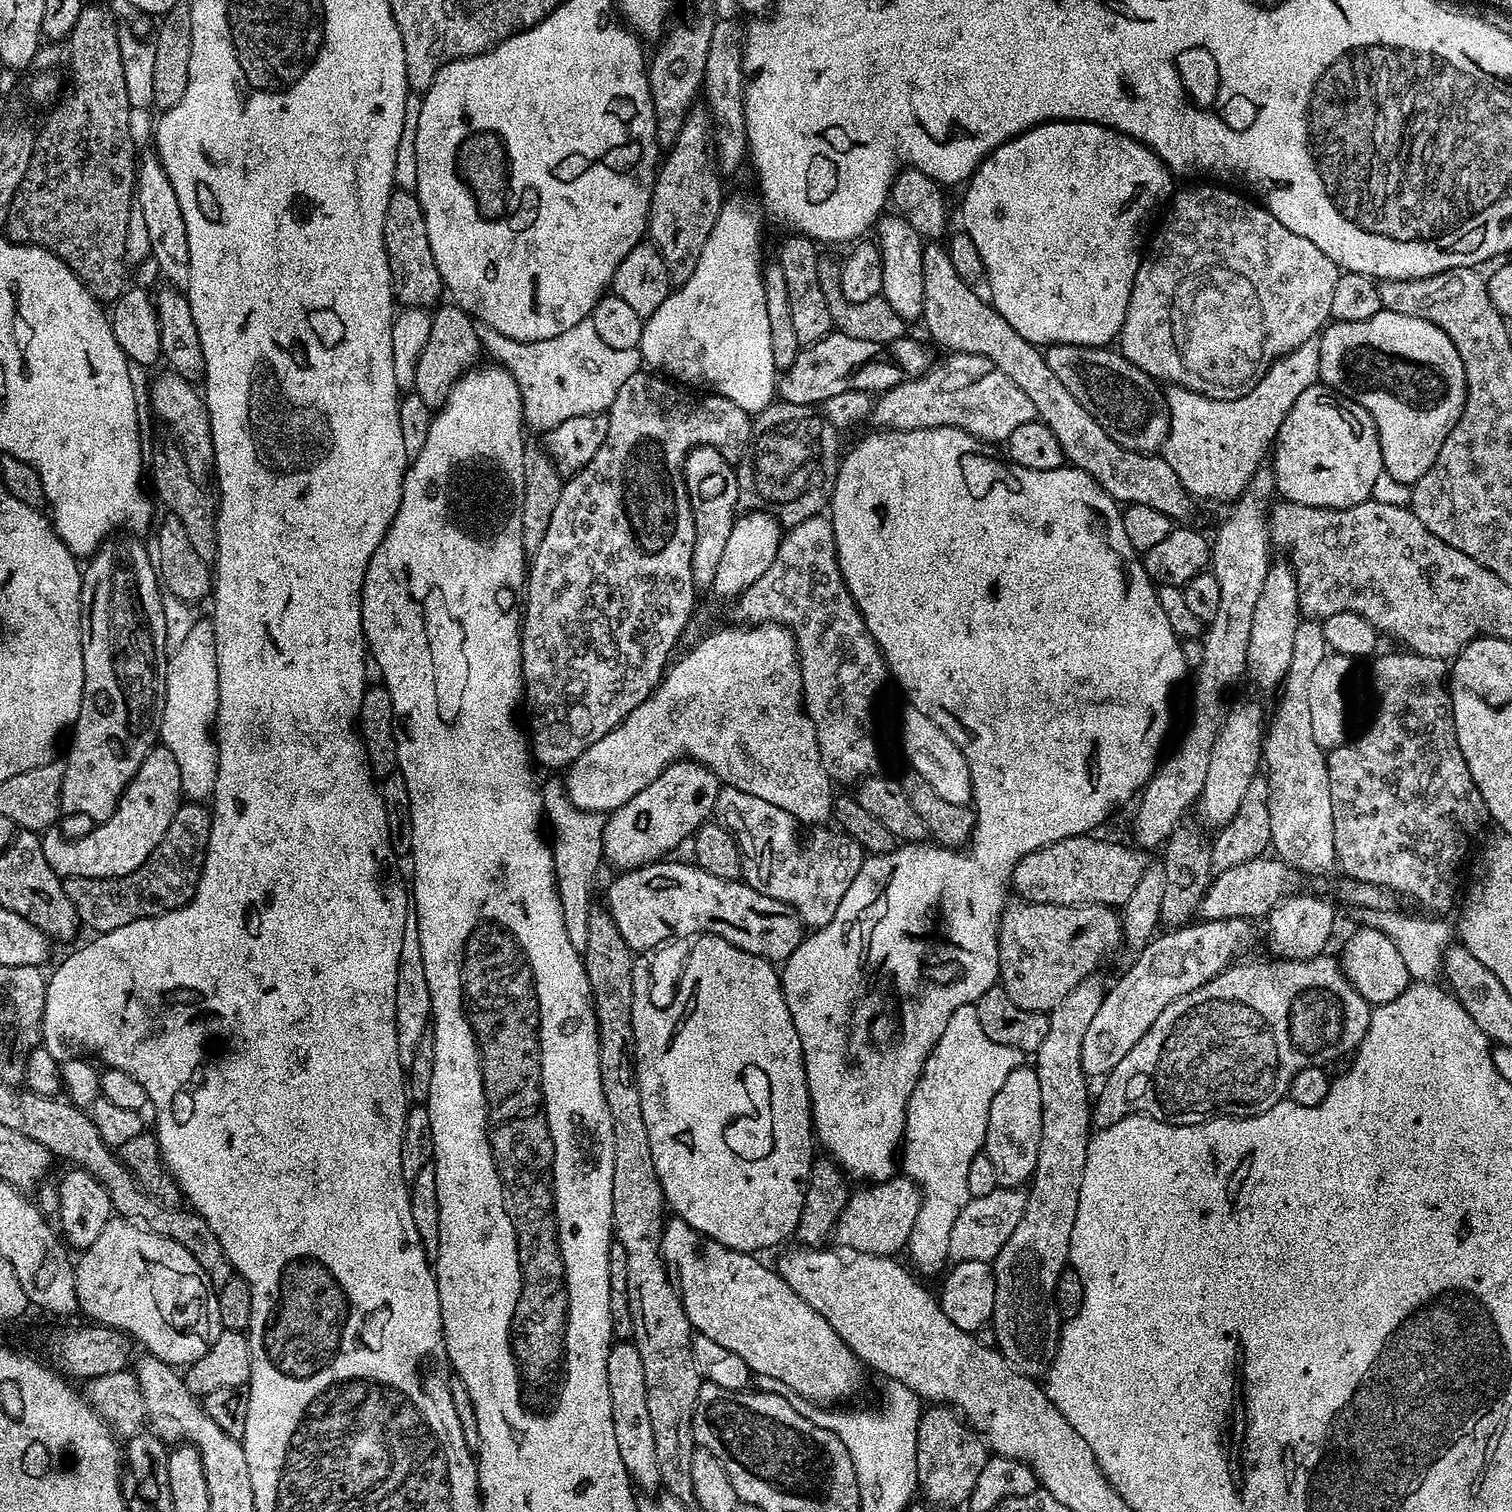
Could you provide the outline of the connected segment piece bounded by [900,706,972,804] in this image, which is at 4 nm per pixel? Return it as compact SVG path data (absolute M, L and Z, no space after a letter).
M911 706L905 709L900 716L900 744L904 747L905 758L912 763L911 771L926 778L937 794L946 798L946 802L968 804L972 799L972 775L964 752L958 750L958 746L954 746L954 742L950 742L944 731L934 726L934 722L930 722L922 710Z

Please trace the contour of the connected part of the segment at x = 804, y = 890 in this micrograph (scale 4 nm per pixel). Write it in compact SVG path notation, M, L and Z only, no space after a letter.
M727 786L721 787L718 794L715 815L719 823L732 833L736 845L740 847L743 883L791 906L809 929L826 928L838 910L838 902L842 902L846 890L850 890L850 882L854 882L866 859L866 853L858 841L844 835L843 831L831 832L828 826L805 826L794 818L794 814L782 810L782 806L773 806L762 798L754 798L754 794Z

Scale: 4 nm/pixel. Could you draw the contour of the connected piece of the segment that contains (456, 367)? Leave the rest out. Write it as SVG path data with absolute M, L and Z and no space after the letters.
M455 303L446 304L432 312L430 342L426 342L422 358L418 358L416 371L415 395L420 396L422 402L426 402L426 406L430 406L433 410L443 408L448 401L448 395L452 393L452 387L460 381L462 373L471 369L479 361L476 359L482 356L480 333L475 327L472 329L473 317Z

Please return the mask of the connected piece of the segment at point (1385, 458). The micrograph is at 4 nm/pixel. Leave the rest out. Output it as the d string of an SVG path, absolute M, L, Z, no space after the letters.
M1383 310L1378 314L1374 314L1374 318L1366 318L1362 322L1329 323L1323 329L1320 341L1322 342L1320 380L1327 387L1331 388L1333 392L1346 397L1347 400L1358 402L1358 406L1362 406L1370 414L1378 434L1378 442L1382 450L1382 462L1384 463L1384 472L1387 479L1389 476L1390 479L1397 480L1398 483L1405 484L1405 486L1415 484L1418 478L1422 478L1422 474L1426 474L1426 470L1430 470L1434 458L1438 458L1438 450L1442 450L1442 442L1446 442L1450 430L1454 430L1454 426L1458 422L1466 402L1466 374L1462 370L1462 358L1458 358L1458 350L1454 346L1454 342L1450 342L1450 338L1446 338L1446 334L1442 330L1438 330L1438 326L1434 326L1428 320L1423 320L1410 314L1386 312Z

